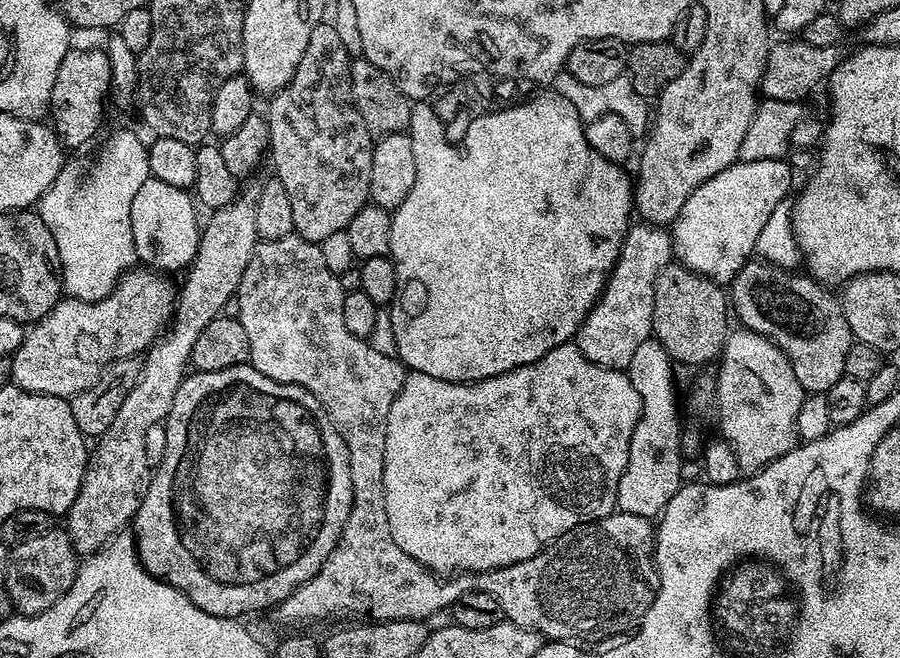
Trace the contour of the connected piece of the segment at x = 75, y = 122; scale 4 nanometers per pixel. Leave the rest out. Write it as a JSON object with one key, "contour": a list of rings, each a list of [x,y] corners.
{"contour":[[[79,46],[69,50],[62,60],[62,66],[58,68],[50,97],[50,124],[61,144],[69,149],[80,148],[95,138],[100,128],[100,115],[104,112],[104,100],[106,104],[111,86],[107,51],[100,49],[99,52],[96,48]]]}

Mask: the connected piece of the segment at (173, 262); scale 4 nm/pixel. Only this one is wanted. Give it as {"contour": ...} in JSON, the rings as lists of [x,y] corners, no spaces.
{"contour":[[[151,178],[147,180],[142,190],[134,194],[134,202],[130,206],[130,226],[137,257],[164,274],[173,274],[179,268],[187,269],[196,258],[202,231],[201,221],[196,221],[195,207],[193,197],[185,189],[166,186],[166,182]]]}

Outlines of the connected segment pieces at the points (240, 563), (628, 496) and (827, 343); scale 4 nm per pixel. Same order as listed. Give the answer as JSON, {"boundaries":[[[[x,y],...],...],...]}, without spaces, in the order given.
{"boundaries":[[[[251,363],[230,366],[226,370],[213,372],[193,371],[185,376],[182,386],[178,386],[178,394],[174,394],[174,402],[168,411],[168,418],[163,425],[164,457],[154,468],[152,485],[146,490],[134,521],[136,552],[144,569],[156,580],[173,584],[180,592],[185,592],[206,614],[243,617],[243,612],[256,612],[259,608],[271,609],[285,600],[298,586],[302,586],[330,558],[334,546],[340,540],[342,530],[346,526],[346,518],[352,509],[352,483],[350,482],[350,458],[346,450],[346,442],[342,442],[342,434],[332,425],[332,419],[319,402],[302,386],[283,384],[274,378],[266,378]]],[[[655,338],[638,346],[632,359],[630,375],[634,390],[642,398],[642,410],[630,438],[630,454],[626,470],[618,482],[617,509],[626,514],[638,514],[649,518],[659,517],[670,498],[682,486],[680,480],[680,412],[676,409],[676,380],[672,377],[674,361]]],[[[753,258],[738,270],[738,274],[730,281],[730,308],[740,319],[743,327],[757,332],[772,340],[786,354],[790,366],[794,366],[794,378],[804,387],[808,394],[826,394],[844,374],[846,350],[854,343],[850,326],[846,322],[846,314],[842,310],[839,299],[831,296],[825,285],[817,282],[811,275],[799,276],[799,271],[785,270],[778,265],[761,258]]]]}

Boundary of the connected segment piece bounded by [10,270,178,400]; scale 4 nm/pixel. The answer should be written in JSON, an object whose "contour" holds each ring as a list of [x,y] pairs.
{"contour":[[[129,270],[120,277],[116,288],[106,298],[95,300],[92,304],[85,300],[61,299],[40,320],[27,329],[20,349],[10,358],[10,380],[15,387],[27,392],[37,392],[47,396],[57,396],[68,400],[82,394],[91,386],[103,368],[113,360],[124,360],[127,356],[147,353],[148,349],[160,339],[167,329],[172,312],[176,308],[177,285],[171,284],[167,275],[156,270],[136,272]]]}

